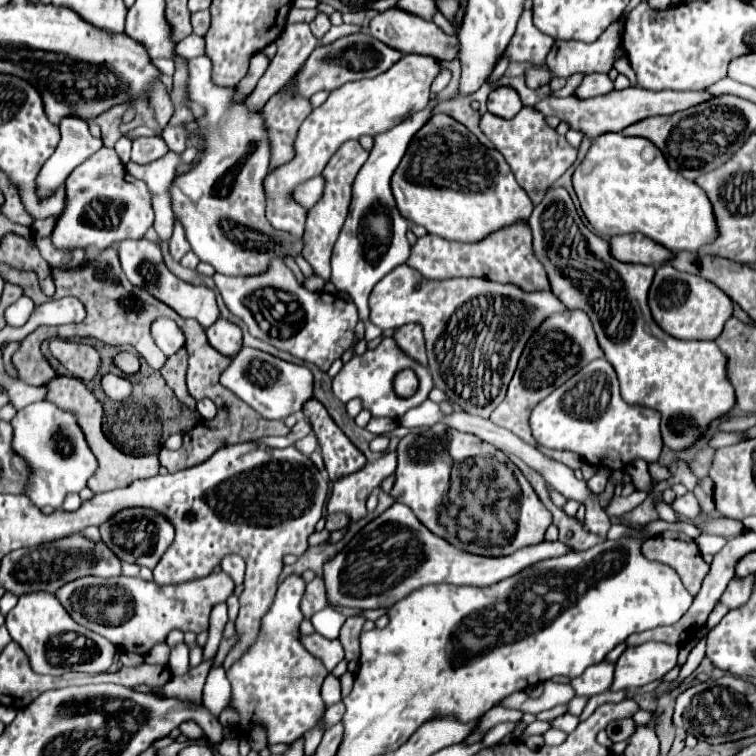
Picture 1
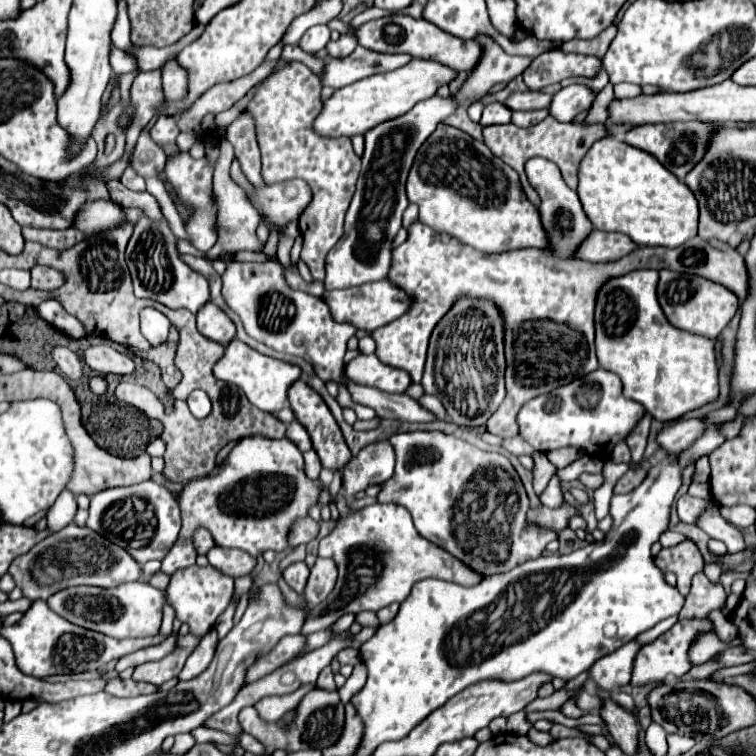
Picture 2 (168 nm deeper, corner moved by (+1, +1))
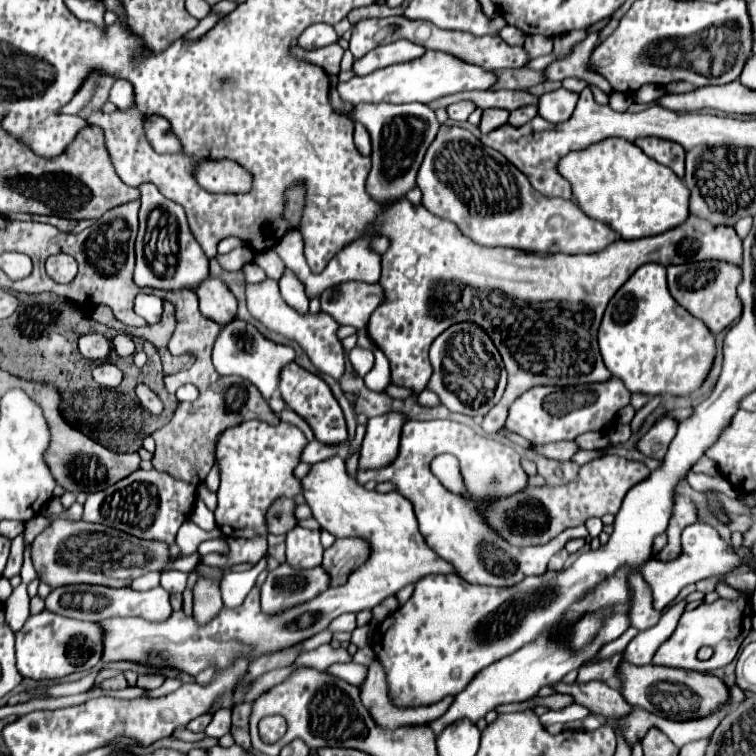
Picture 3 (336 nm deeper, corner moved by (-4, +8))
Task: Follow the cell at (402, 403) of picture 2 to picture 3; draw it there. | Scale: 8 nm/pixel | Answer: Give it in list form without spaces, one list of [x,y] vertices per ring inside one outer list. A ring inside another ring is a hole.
[[[267,278],[261,284],[247,284],[247,308],[249,312],[263,322],[267,328],[295,340],[301,344],[301,348],[305,350],[305,354],[309,356],[309,360],[315,364],[315,368],[323,374],[331,374],[335,380],[339,380],[345,372],[345,356],[343,356],[343,346],[341,340],[337,338],[335,330],[339,328],[337,322],[333,322],[333,318],[329,314],[305,314],[299,316],[289,304],[283,302],[281,294],[279,294],[279,286],[277,282],[271,282],[271,278]]]

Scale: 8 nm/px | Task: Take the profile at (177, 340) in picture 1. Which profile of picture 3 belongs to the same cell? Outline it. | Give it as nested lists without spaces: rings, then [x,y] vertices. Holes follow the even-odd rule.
[[[137,294],[135,298],[135,312],[147,320],[147,324],[155,324],[163,312],[163,300],[151,294]]]

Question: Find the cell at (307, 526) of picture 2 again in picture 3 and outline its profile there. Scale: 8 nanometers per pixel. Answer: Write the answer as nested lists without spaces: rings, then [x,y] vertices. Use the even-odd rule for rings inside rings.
[[[287,496],[277,498],[273,506],[269,506],[267,512],[267,534],[287,534],[291,528],[297,526],[297,518],[293,516],[295,502]]]

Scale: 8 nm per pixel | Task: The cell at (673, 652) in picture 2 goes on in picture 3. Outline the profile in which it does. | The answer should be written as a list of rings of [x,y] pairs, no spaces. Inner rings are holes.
[[[739,596],[737,600],[719,598],[713,604],[701,604],[695,610],[685,610],[683,618],[679,620],[677,630],[671,634],[671,638],[657,650],[653,664],[673,666],[673,668],[685,668],[685,670],[697,670],[697,672],[711,672],[715,668],[727,666],[739,652],[745,636],[751,632],[751,600],[747,596]],[[701,646],[711,646],[713,658],[707,662],[697,660],[697,650]]]

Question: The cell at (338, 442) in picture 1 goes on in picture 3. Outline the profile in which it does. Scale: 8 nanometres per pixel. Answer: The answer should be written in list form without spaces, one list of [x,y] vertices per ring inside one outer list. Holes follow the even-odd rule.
[[[289,362],[279,376],[279,392],[285,400],[285,404],[293,412],[297,412],[301,418],[305,418],[305,422],[309,422],[309,426],[313,428],[315,438],[319,442],[339,444],[339,442],[347,440],[347,426],[345,426],[341,406],[339,406],[339,402],[335,402],[335,396],[331,394],[329,386],[319,376],[307,372],[305,368],[297,366],[295,362]]]

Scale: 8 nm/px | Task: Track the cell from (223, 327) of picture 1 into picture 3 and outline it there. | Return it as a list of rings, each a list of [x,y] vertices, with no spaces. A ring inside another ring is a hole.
[[[205,278],[195,288],[199,296],[199,308],[203,316],[215,320],[219,326],[225,326],[237,314],[237,300],[233,292],[221,278]]]

